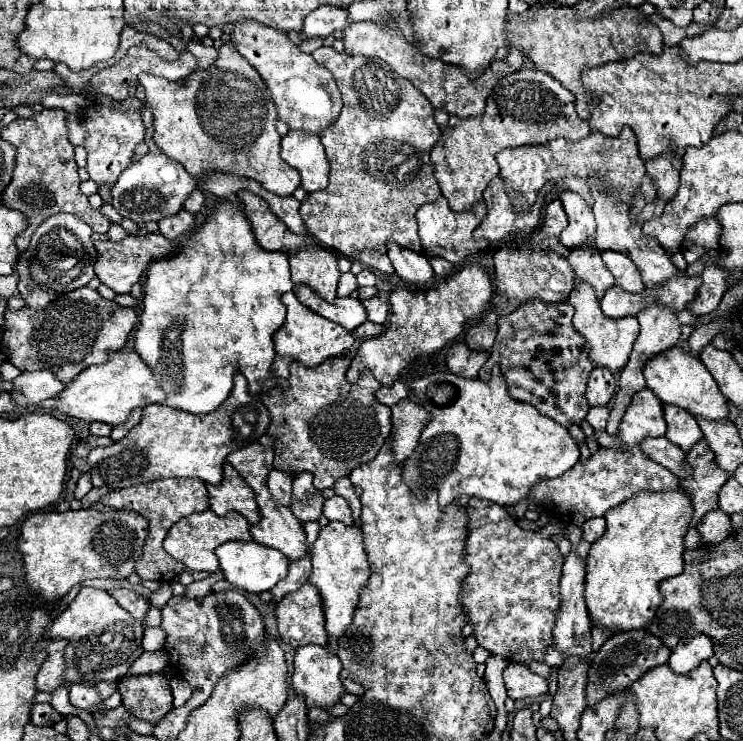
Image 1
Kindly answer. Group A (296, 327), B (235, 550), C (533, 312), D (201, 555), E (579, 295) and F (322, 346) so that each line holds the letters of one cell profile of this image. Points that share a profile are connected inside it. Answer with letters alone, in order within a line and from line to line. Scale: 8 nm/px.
A F
B
C
D
E

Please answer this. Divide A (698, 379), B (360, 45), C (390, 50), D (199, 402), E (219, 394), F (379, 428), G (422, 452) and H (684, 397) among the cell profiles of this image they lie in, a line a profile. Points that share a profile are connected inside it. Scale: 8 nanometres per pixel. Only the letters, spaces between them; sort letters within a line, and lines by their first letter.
A H
B C
D E
F
G

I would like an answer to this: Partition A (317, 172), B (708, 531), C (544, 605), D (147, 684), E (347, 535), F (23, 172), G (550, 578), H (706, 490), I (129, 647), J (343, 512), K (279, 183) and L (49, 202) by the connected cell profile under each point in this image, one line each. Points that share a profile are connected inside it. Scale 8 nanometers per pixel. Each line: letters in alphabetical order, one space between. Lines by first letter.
A
B
C G
D
E
F L
H
I
J
K

